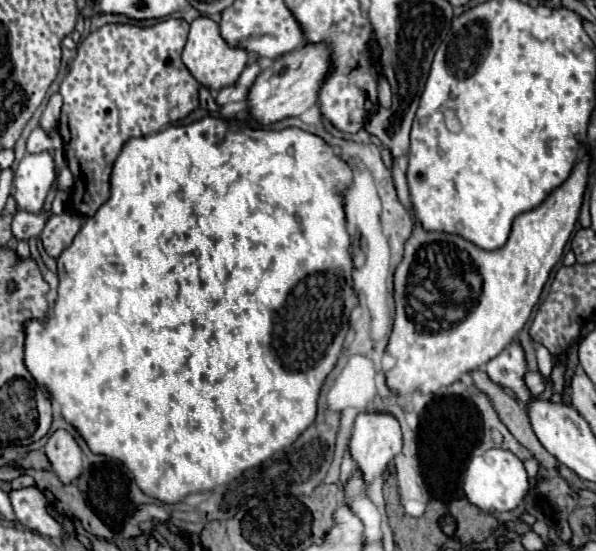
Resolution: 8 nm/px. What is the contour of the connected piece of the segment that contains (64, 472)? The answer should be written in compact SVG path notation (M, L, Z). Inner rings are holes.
M58 429L50 435L48 443L44 445L44 453L52 463L54 473L64 481L64 483L72 483L74 479L78 479L80 471L82 471L82 451L76 443L76 439L72 437L72 433Z

